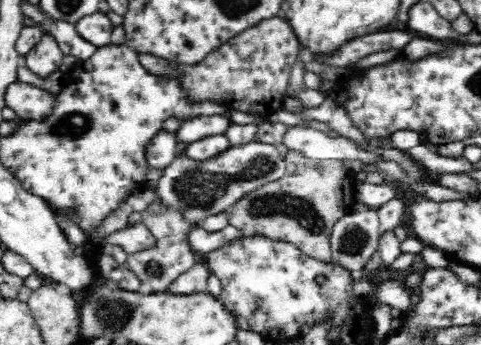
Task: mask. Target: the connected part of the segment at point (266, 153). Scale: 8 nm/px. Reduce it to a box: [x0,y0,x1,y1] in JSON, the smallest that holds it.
[152,141,285,226]

